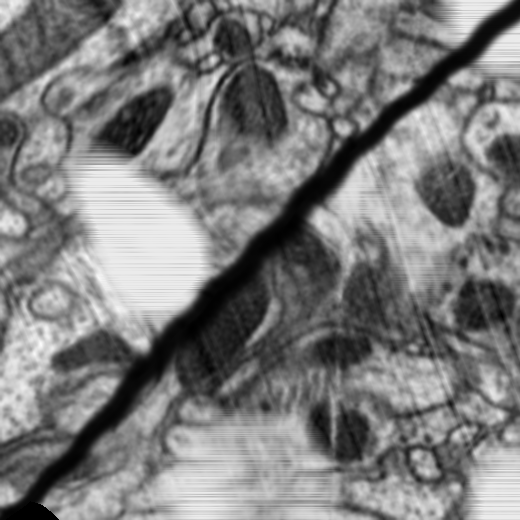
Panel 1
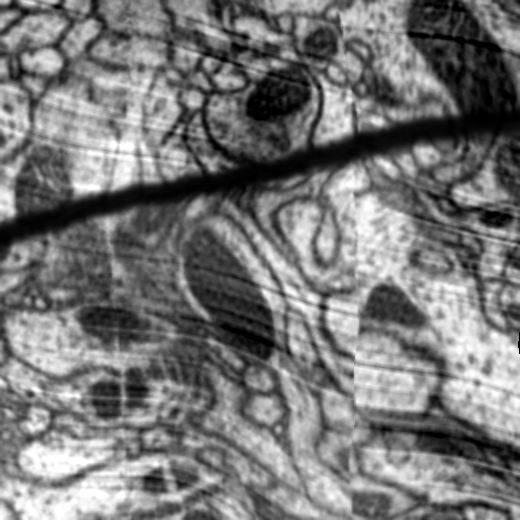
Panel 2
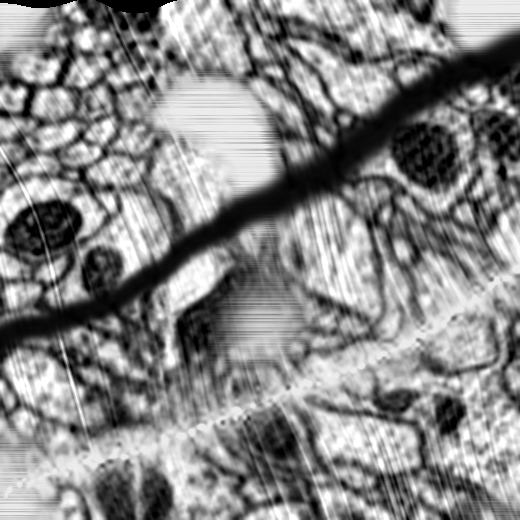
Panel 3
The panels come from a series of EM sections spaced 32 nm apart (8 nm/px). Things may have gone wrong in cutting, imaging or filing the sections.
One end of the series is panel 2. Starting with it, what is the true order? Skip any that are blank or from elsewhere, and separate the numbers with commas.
2, 1, 3

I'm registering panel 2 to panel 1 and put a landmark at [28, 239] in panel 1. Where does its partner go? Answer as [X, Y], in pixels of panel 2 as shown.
[449, 206]

